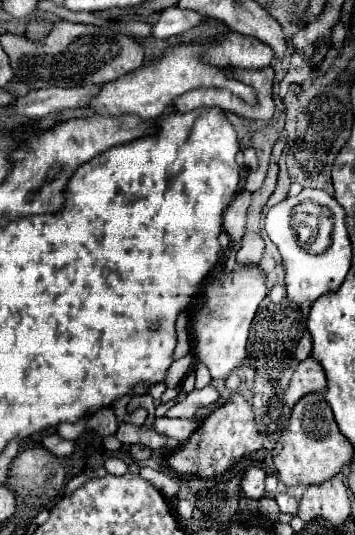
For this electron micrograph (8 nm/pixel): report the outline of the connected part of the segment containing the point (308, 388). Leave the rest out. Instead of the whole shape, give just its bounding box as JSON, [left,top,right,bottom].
[283,358,327,408]

